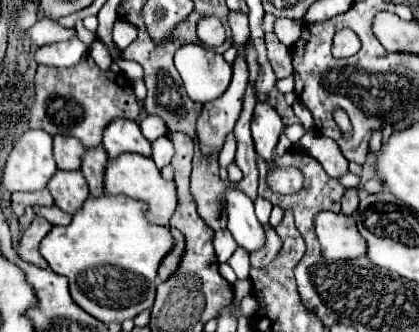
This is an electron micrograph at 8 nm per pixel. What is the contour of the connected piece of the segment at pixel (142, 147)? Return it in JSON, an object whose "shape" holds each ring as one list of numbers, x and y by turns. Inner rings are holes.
{"shape":[[115,119,103,133,103,147,115,159,121,153,139,153,151,157,151,143,143,137,139,123,131,119]]}

